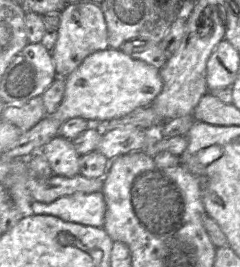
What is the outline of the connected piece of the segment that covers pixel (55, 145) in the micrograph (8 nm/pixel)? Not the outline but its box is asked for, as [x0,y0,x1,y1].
[39,136,80,177]

